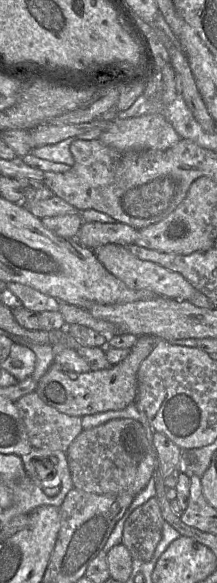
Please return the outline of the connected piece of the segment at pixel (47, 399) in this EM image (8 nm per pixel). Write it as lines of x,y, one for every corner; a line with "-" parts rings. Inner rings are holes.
153,336
138,337
129,355
120,363
105,370
75,373
53,363
38,381
35,393
44,403
68,416
84,417
124,409
134,403
138,369
158,341
159,339

